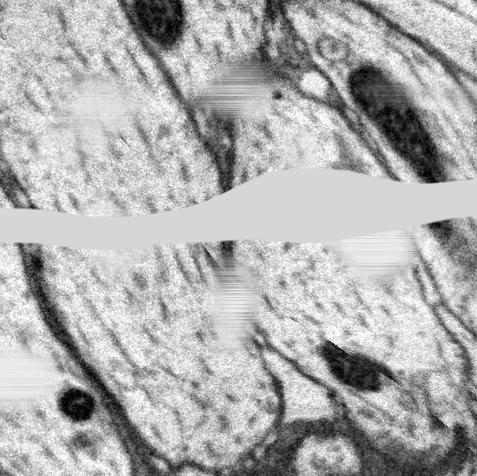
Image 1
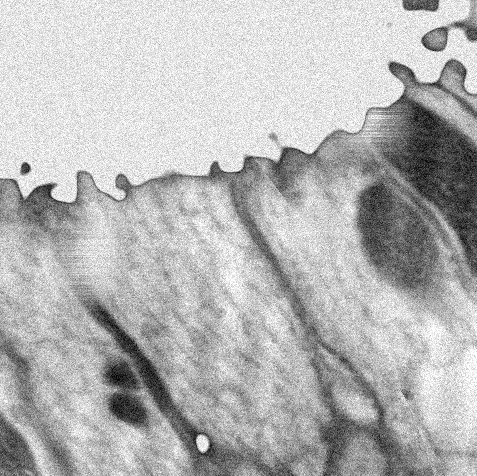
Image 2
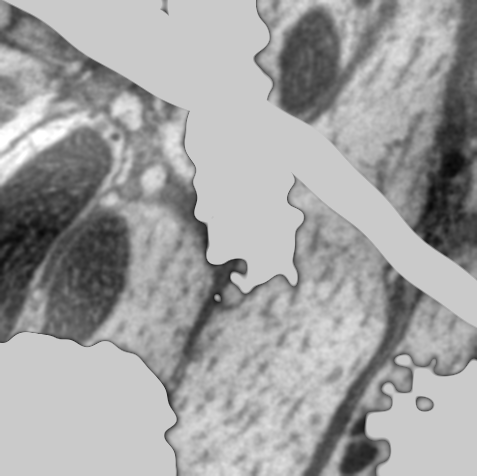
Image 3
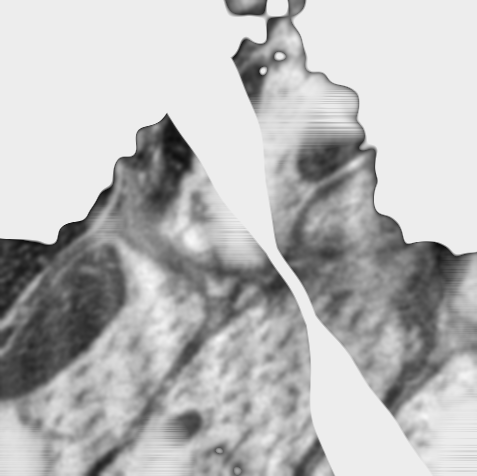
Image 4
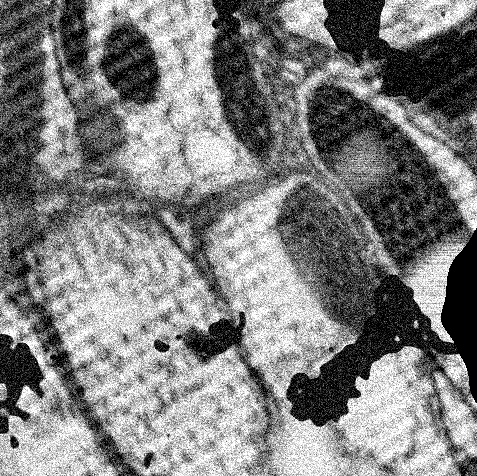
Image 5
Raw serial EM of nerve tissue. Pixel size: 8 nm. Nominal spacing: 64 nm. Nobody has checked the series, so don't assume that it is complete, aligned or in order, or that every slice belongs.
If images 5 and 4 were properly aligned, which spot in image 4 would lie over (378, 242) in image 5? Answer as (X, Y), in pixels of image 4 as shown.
(17, 303)

